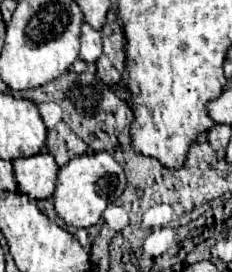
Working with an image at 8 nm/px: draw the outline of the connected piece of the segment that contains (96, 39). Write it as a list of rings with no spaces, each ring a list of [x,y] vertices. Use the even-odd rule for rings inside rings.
[[[82,24],[82,48],[80,58],[84,62],[96,62],[102,54],[102,36],[98,30],[94,30],[90,24]]]

